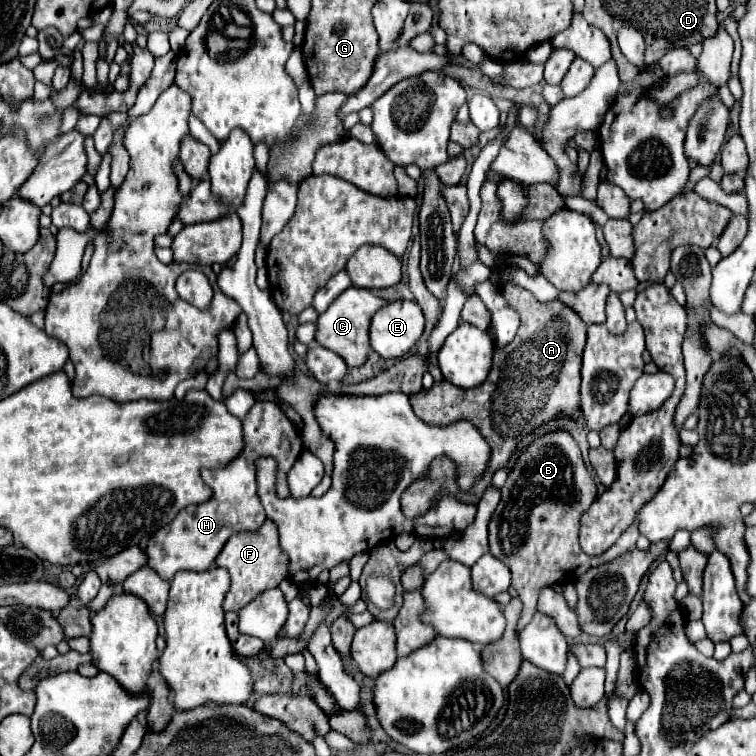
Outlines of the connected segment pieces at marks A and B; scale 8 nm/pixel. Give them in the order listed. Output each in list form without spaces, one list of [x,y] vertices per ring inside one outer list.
[[[514,283],[502,285],[502,293],[508,303],[520,311],[522,327],[518,329],[518,339],[514,339],[506,351],[494,351],[494,363],[486,381],[474,389],[462,389],[450,381],[442,381],[410,397],[414,413],[424,423],[438,427],[454,425],[460,419],[474,423],[492,451],[488,463],[490,473],[498,467],[506,467],[516,443],[528,435],[534,425],[550,421],[556,413],[574,413],[578,409],[580,359],[586,345],[586,325],[568,313],[562,303],[540,303],[530,291]]]
[[[556,429],[536,437],[518,455],[514,467],[508,471],[500,503],[488,523],[488,533],[490,533],[490,553],[510,567],[512,587],[518,591],[524,603],[522,617],[518,621],[518,631],[522,631],[524,625],[532,619],[536,611],[538,591],[546,583],[574,583],[580,575],[588,571],[588,567],[591,567],[592,557],[586,555],[578,545],[578,523],[580,515],[586,511],[586,507],[590,507],[594,499],[596,499],[596,483],[582,461],[578,443],[564,429]]]

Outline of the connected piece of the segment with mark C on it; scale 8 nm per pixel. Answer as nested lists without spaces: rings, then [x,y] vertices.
[[[348,287],[342,295],[338,295],[338,299],[318,317],[318,331],[316,331],[316,341],[338,353],[348,367],[360,367],[366,363],[368,359],[368,351],[370,351],[370,321],[374,317],[374,313],[378,309],[382,309],[388,301],[384,301],[382,297],[374,295],[372,291],[366,289],[358,289],[358,287]]]

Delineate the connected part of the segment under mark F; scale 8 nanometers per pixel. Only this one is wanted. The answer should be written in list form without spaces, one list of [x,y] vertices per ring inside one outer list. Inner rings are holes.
[[[266,519],[264,525],[254,533],[232,535],[218,555],[216,565],[226,567],[232,577],[232,589],[224,599],[224,611],[240,611],[262,591],[278,587],[280,581],[288,577],[288,555],[280,549],[276,523],[272,523],[272,519]]]

